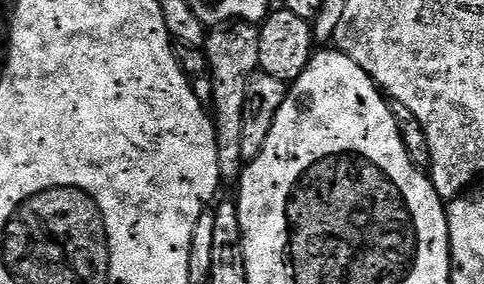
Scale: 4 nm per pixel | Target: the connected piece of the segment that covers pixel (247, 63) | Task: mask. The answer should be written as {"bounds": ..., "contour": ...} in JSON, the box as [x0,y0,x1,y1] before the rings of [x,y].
{"bounds":[204,22,259,184],"contour":[[[234,22],[208,31],[204,44],[205,59],[209,61],[207,76],[213,85],[211,117],[217,128],[217,151],[222,179],[233,184],[241,177],[243,155],[243,104],[247,100],[247,84],[259,70],[259,29],[247,22]]]}

